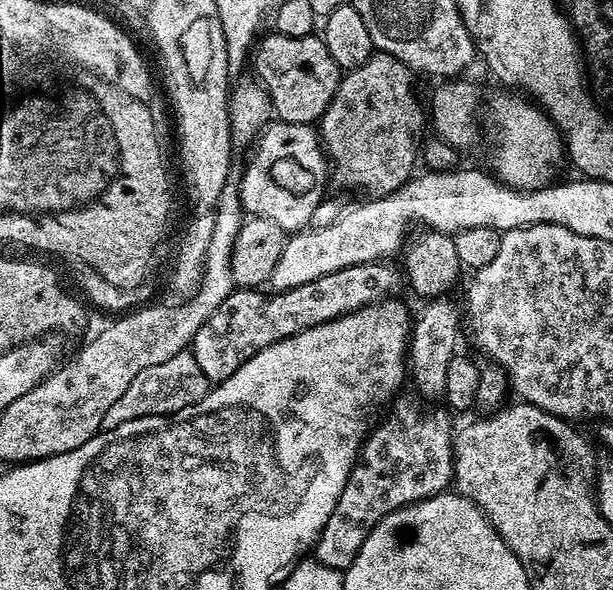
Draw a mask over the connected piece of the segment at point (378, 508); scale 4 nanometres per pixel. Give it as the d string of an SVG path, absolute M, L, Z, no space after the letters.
M406 395L397 397L396 403L385 413L386 421L384 416L367 435L348 482L324 530L318 535L312 556L324 566L345 570L356 558L360 546L364 546L364 538L368 538L370 531L386 515L398 508L407 508L418 500L438 496L451 487L456 439L451 413L445 407L421 408Z

